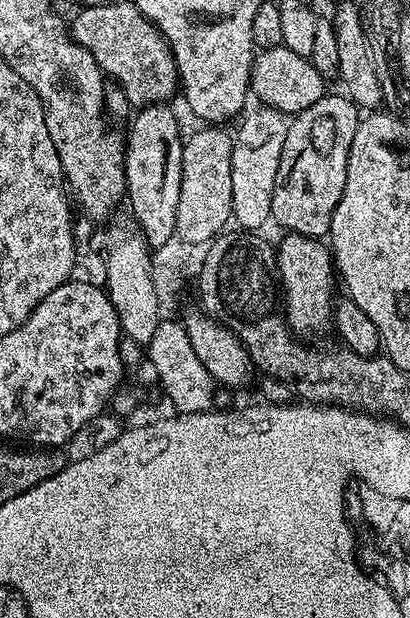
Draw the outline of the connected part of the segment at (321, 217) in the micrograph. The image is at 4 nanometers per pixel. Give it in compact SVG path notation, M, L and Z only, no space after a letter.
M325 94L314 106L291 117L286 146L278 162L278 178L274 182L272 220L285 233L327 237L338 198L346 186L346 162L354 142L356 125L362 116L347 95Z

